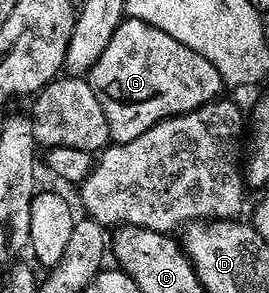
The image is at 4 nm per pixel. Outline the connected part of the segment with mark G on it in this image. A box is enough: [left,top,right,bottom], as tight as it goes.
[87,18,226,144]

